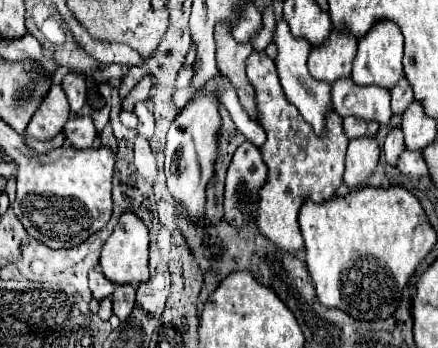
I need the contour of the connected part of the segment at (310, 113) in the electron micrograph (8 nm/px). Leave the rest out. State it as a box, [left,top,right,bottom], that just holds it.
[274,19,332,135]

